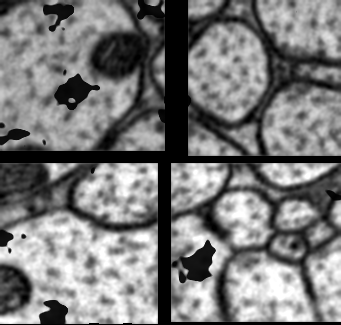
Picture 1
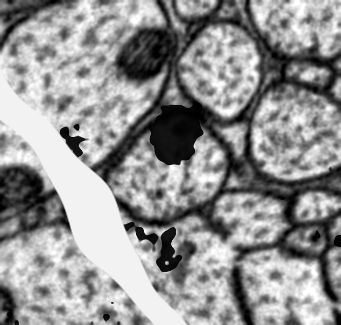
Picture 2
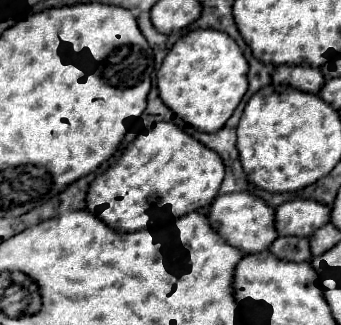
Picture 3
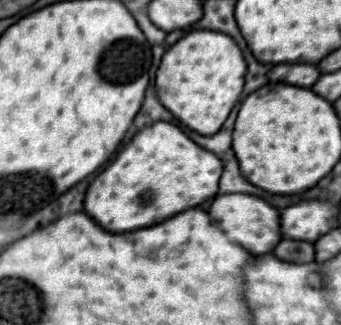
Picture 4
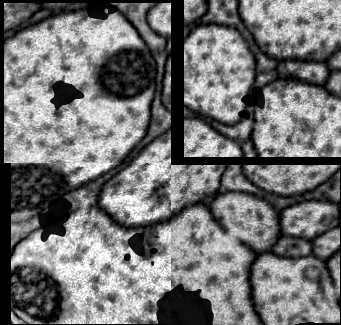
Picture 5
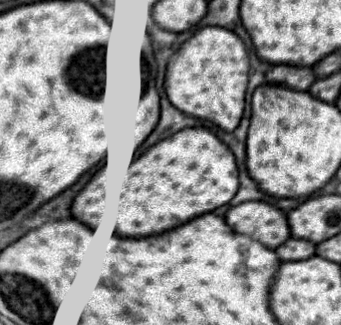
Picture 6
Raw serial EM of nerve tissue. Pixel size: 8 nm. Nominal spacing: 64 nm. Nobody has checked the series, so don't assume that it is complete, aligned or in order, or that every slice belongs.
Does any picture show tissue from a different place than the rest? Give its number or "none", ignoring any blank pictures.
none

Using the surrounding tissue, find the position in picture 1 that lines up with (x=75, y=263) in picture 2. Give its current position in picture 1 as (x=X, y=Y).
(x=81, y=249)

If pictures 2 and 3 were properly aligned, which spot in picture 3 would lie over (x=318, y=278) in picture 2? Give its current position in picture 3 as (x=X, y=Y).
(x=308, y=284)

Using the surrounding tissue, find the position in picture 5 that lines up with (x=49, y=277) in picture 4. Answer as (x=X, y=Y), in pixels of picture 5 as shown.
(x=60, y=268)

